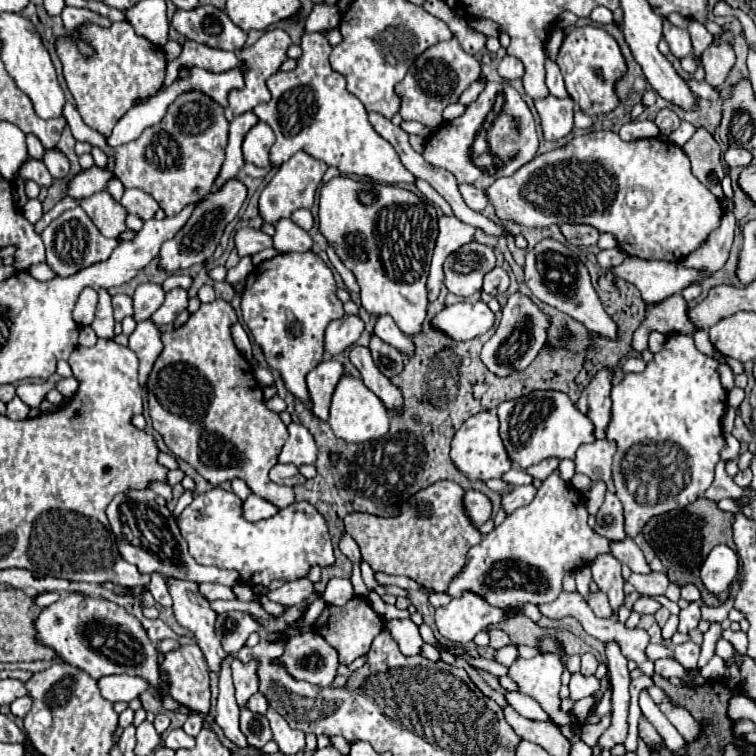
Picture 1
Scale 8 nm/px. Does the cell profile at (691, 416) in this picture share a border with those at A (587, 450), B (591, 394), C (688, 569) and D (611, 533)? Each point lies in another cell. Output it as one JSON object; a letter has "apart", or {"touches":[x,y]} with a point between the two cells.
{"A":{"touches":[614,455]},"B":{"touches":[610,411]},"C":{"touches":[670,511]},"D":{"touches":[622,512]}}

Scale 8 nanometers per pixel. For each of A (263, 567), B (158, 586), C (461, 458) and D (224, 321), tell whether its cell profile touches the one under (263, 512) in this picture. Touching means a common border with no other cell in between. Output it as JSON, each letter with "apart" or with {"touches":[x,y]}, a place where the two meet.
{"A":{"touches":[258,519]},"B":"apart","C":"apart","D":{"touches":[266,499]}}

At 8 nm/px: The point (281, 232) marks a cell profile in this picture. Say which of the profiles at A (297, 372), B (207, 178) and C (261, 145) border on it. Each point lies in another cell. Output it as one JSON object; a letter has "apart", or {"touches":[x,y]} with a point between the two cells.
{"A":{"touches":[295,251]},"B":"apart","C":"apart"}

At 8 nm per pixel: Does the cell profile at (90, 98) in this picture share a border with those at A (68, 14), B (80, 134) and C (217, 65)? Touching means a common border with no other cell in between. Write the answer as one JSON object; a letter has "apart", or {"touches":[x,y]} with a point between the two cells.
{"A":{"touches":[93,23]},"B":{"touches":[87,124]},"C":{"touches":[165,73]}}

